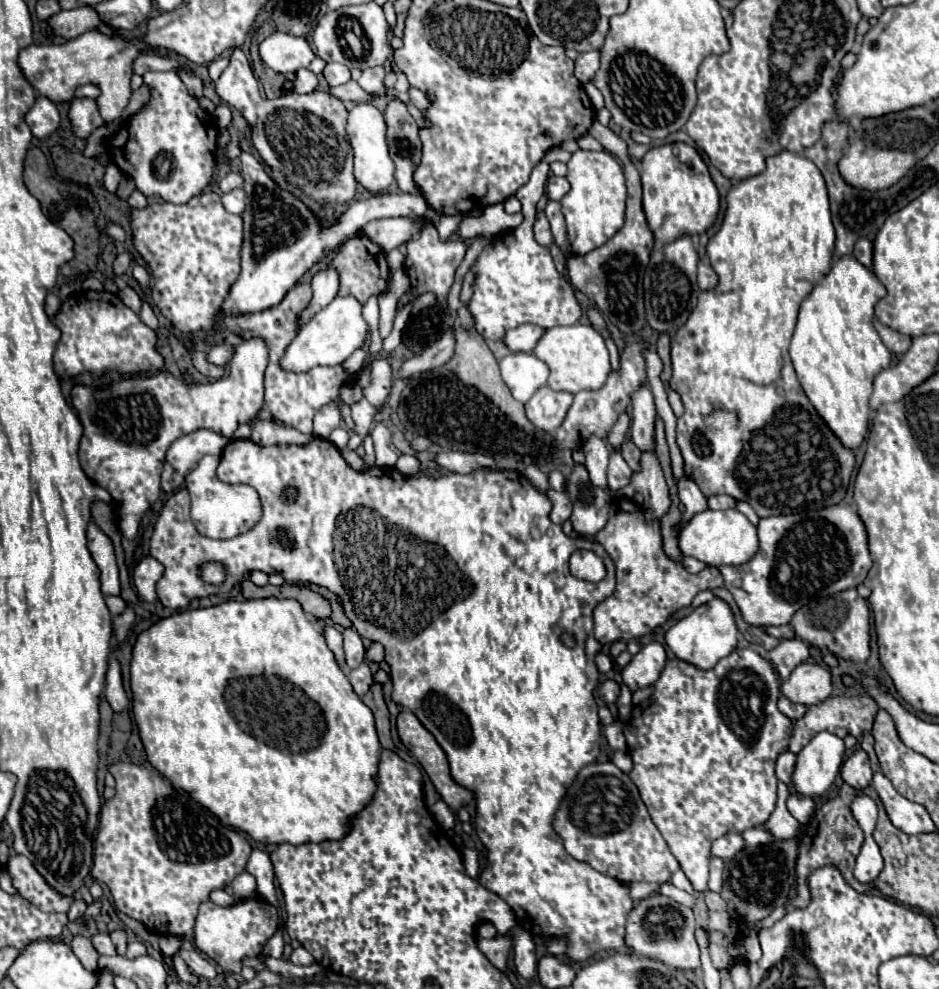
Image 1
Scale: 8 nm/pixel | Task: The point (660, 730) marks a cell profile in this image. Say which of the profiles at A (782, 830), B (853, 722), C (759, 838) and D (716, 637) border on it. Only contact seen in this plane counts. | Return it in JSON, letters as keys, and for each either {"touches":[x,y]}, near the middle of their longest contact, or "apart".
{"A":{"touches":[775,804]},"B":{"touches":[787,717]},"C":{"touches":[751,828]},"D":{"touches":[703,668]}}

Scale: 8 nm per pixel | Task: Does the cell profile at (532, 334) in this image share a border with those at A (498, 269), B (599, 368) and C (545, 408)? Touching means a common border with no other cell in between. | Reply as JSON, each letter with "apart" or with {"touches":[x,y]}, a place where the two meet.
{"A":{"touches":[523,324]},"B":{"touches":[538,340]},"C":"apart"}

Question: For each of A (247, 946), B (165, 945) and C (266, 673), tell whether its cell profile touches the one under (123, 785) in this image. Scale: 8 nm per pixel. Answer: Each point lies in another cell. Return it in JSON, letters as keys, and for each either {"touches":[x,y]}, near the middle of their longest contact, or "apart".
{"A":{"touches":[195,919]},"B":{"touches":[174,936]},"C":{"touches":[195,800]}}

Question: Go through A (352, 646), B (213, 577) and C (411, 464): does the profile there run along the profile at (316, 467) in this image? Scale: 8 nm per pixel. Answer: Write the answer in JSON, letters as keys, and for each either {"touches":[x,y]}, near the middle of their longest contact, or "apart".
{"A":{"touches":[357,631]},"B":{"touches":[210,583]},"C":{"touches":[404,475]}}

